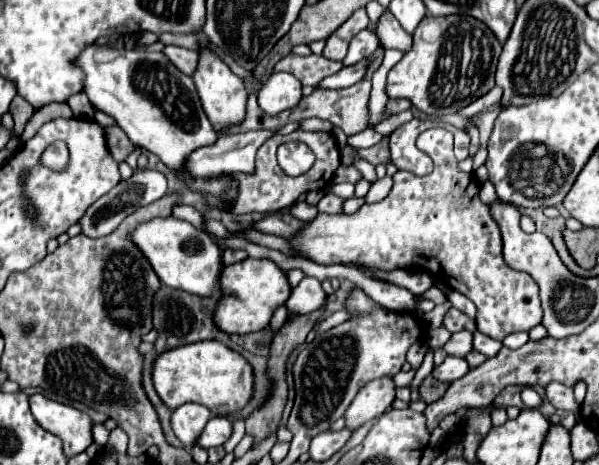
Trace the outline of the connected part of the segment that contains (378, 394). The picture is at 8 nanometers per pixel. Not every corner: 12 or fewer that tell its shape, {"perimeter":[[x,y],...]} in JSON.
{"perimeter":[[392,377],[366,383],[344,413],[356,431],[394,401]]}

